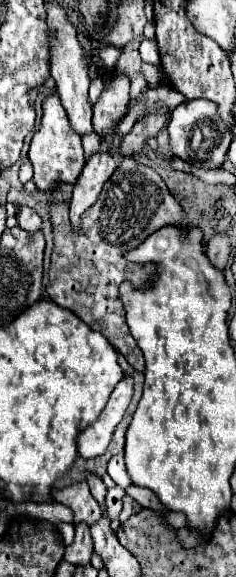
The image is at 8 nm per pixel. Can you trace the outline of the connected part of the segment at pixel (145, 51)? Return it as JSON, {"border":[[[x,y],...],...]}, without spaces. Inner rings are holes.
{"border":[[[144,39],[144,41],[140,43],[140,57],[142,57],[144,63],[158,65],[158,63],[160,63],[160,55],[158,55],[158,45],[156,45],[156,41]]]}

